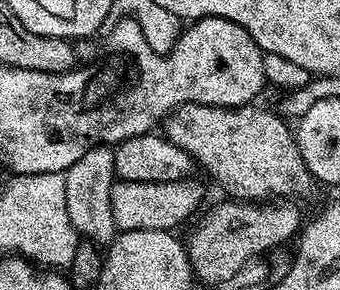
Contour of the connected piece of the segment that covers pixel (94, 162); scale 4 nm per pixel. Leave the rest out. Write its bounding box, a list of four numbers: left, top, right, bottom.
[64,146,116,244]

